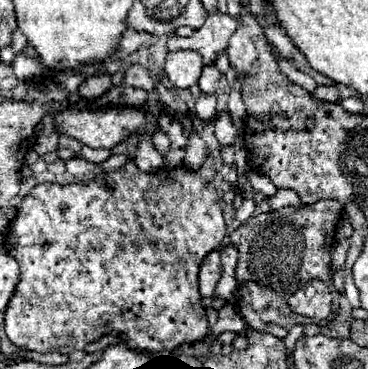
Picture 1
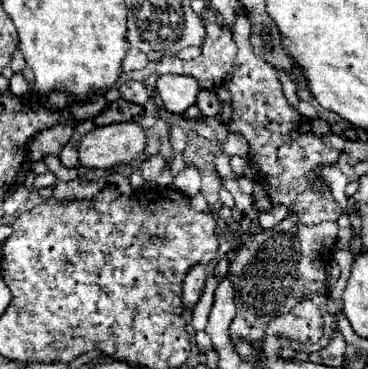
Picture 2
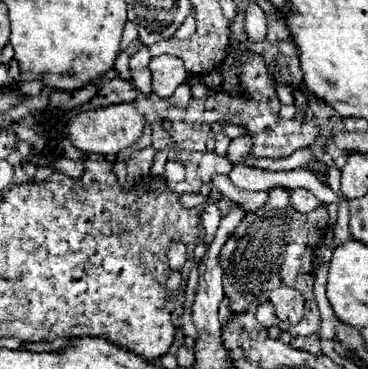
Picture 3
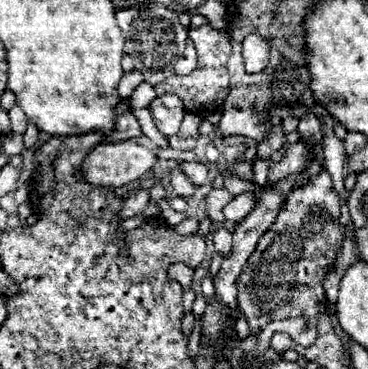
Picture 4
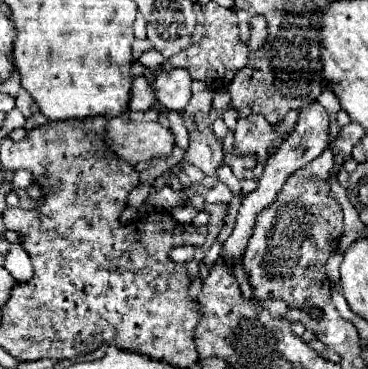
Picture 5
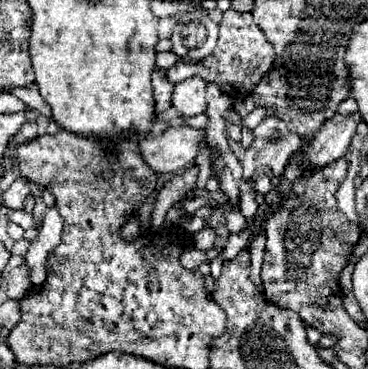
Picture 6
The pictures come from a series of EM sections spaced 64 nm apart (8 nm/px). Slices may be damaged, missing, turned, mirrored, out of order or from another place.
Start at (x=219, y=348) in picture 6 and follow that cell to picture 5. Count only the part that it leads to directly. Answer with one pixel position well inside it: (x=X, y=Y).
(x=249, y=334)

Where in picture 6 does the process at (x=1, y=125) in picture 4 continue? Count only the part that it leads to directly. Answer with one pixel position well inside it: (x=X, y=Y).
(x=5, y=103)

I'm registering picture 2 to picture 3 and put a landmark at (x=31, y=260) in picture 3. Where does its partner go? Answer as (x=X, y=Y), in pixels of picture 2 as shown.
(x=45, y=282)

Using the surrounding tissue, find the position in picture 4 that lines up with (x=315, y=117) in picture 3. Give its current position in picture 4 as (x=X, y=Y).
(x=323, y=137)

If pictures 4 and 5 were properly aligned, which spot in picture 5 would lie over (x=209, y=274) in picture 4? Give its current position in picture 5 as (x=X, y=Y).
(x=213, y=258)

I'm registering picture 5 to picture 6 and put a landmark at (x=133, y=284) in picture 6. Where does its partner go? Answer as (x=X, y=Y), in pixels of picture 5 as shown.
(x=120, y=277)

